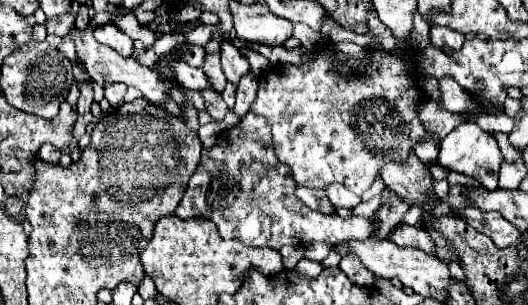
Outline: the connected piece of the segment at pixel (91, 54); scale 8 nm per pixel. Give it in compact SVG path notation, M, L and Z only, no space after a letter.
M92 27L84 33L80 33L78 29L74 29L70 33L70 37L76 41L76 51L78 51L78 57L84 61L86 65L86 71L88 75L98 83L98 85L110 85L110 83L126 83L126 85L132 85L136 89L142 91L142 95L150 101L156 101L156 103L164 103L164 101L170 101L166 97L166 91L174 87L174 83L168 83L168 81L162 81L158 77L158 73L154 69L146 69L144 65L140 65L138 61L134 61L132 57L126 59L122 55L118 55L114 49L110 47L102 47L94 35L92 35Z

